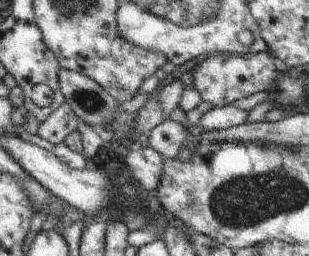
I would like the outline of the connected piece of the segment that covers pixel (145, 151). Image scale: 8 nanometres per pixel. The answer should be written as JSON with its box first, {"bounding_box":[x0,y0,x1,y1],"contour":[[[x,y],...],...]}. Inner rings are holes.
{"bounding_box":[123,146,169,194],"contour":[[[147,146],[147,148],[133,148],[131,152],[125,152],[123,160],[129,166],[131,176],[141,184],[143,190],[147,190],[149,194],[155,194],[159,190],[169,162],[167,156]]]}

